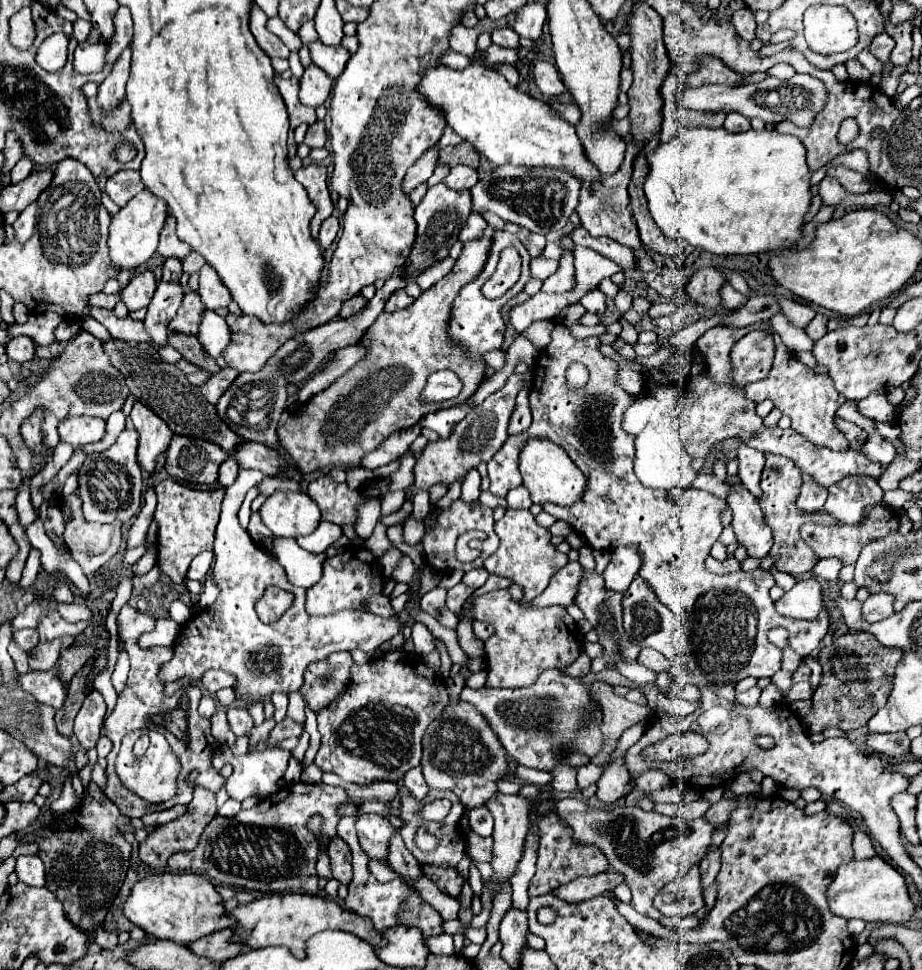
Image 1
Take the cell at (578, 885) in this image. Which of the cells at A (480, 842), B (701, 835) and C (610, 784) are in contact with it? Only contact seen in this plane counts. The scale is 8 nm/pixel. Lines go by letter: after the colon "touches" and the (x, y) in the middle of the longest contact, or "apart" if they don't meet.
A: apart
B: touches (618, 872)
C: apart

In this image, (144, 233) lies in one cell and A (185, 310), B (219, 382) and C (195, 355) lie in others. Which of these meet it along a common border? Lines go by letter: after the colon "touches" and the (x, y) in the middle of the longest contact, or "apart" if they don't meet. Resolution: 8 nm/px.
A: apart
B: apart
C: apart

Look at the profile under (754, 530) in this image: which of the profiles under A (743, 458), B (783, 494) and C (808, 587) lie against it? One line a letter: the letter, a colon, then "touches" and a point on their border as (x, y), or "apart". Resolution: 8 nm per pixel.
A: touches (749, 491)
B: touches (767, 524)
C: apart

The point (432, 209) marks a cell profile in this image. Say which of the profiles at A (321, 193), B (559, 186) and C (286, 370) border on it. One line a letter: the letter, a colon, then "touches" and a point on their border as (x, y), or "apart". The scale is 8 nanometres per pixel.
A: apart
B: touches (470, 200)
C: touches (402, 277)

